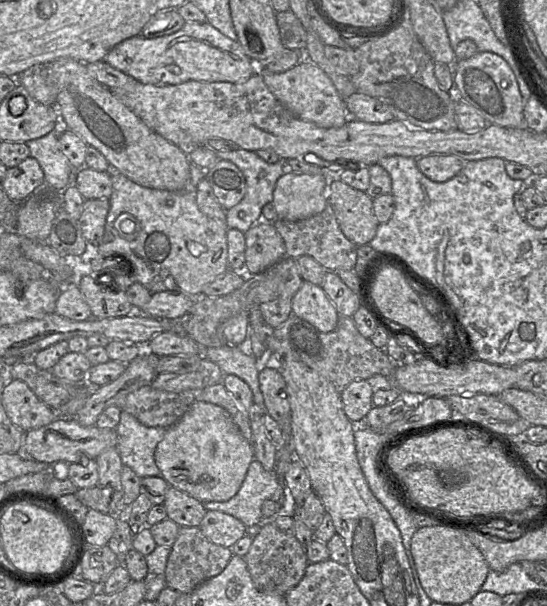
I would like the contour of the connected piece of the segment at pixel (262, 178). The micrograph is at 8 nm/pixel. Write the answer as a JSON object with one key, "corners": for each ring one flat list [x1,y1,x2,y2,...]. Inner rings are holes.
{"corners":[[237,149,235,151,215,151,219,160,232,162,243,173,246,180,246,194,236,206,227,210,226,224,229,229,238,229,246,233,254,224,263,220,262,210,267,203,272,203,273,192,278,179,285,174,288,169,282,164,282,161,270,164,261,159,254,151]]}

